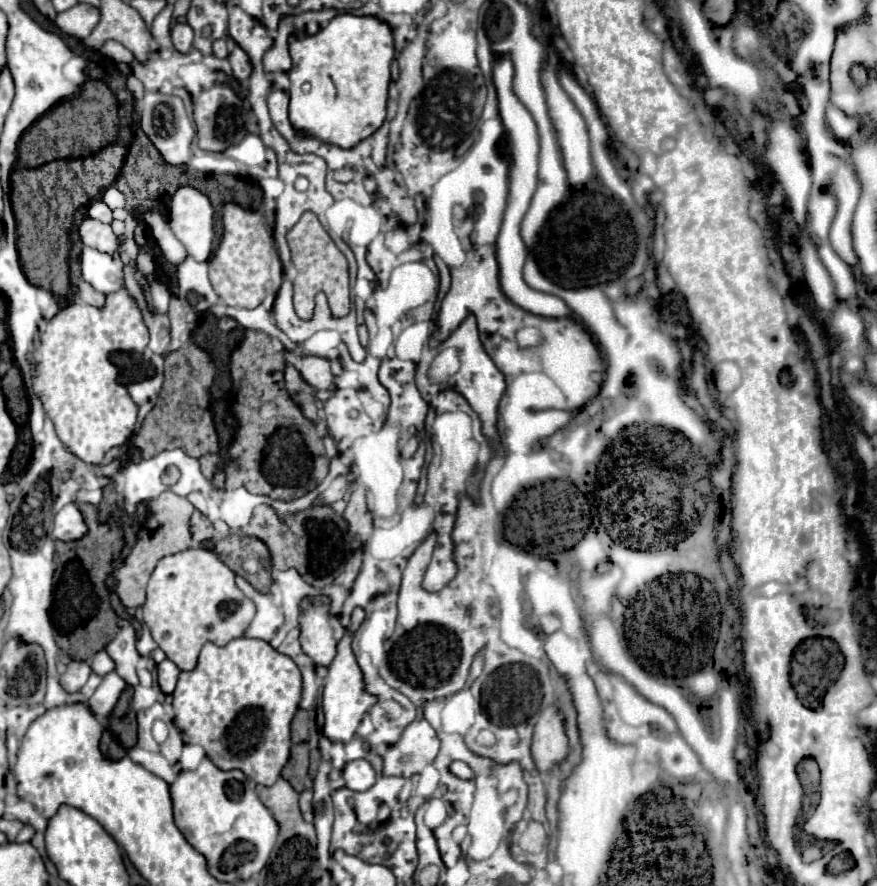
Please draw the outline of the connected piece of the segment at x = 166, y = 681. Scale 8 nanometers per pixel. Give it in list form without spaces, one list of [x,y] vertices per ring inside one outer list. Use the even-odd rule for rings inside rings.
[[[165,658],[159,664],[159,684],[161,684],[161,688],[163,688],[165,694],[171,694],[173,692],[173,686],[177,682],[177,676],[179,676],[179,668],[173,666],[173,662]],[[165,686],[169,686],[169,688],[165,688]]]

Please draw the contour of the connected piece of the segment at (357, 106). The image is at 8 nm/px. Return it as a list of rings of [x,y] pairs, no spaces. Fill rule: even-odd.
[[[349,12],[337,14],[325,28],[317,34],[291,34],[289,54],[293,66],[289,70],[289,118],[291,126],[299,134],[311,134],[325,144],[335,144],[339,148],[353,148],[367,136],[371,136],[385,120],[387,88],[391,82],[391,62],[395,56],[393,34],[387,22],[375,16],[355,16]],[[303,84],[311,84],[309,92],[303,92]]]

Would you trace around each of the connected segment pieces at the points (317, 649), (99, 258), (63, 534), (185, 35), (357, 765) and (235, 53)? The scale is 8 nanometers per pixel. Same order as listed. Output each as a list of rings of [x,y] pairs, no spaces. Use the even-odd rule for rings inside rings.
[[[305,596],[301,600],[301,648],[317,664],[329,666],[335,658],[337,640],[333,638],[333,628],[329,626],[329,596]]]
[[[83,246],[81,270],[83,280],[87,280],[95,292],[101,292],[105,296],[117,292],[125,284],[123,260],[117,252],[107,254],[91,246]]]
[[[67,504],[65,508],[61,508],[59,514],[55,516],[53,536],[63,542],[73,542],[73,540],[83,538],[85,534],[87,534],[87,524],[79,508],[75,504]]]
[[[177,22],[175,28],[171,30],[171,40],[179,52],[189,52],[191,42],[193,42],[193,28],[187,22],[185,24]]]
[[[353,760],[345,764],[343,780],[347,788],[355,792],[363,792],[375,784],[375,770],[367,760]]]
[[[235,46],[231,50],[231,54],[227,56],[227,60],[229,60],[231,70],[233,70],[233,74],[235,74],[237,80],[247,80],[249,78],[249,74],[251,74],[251,62],[249,62],[247,54],[239,46]]]

